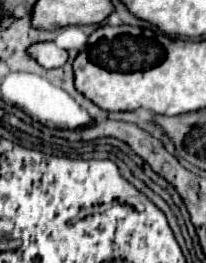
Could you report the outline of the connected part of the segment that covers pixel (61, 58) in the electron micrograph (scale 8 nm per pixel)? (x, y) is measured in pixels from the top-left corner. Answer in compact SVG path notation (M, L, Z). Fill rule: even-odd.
M36 43L28 49L28 53L46 69L62 67L68 61L68 51L60 49L56 43Z

